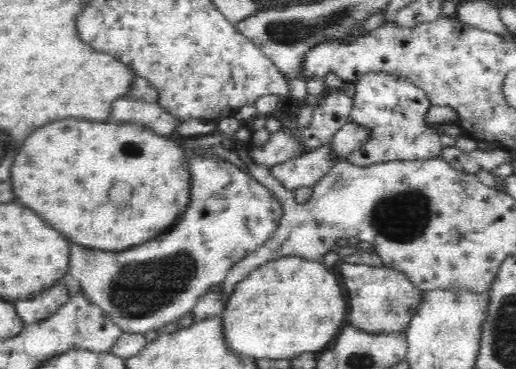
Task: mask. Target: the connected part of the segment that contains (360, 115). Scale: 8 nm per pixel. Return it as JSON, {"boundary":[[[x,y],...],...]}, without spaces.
{"boundary":[[[367,73],[366,76],[355,82],[355,94],[352,97],[350,116],[352,123],[365,129],[368,138],[359,149],[349,154],[347,160],[356,166],[367,167],[389,161],[425,161],[439,158],[443,147],[440,134],[425,122],[425,115],[430,106],[425,92],[416,88],[410,81],[384,73]]]}

